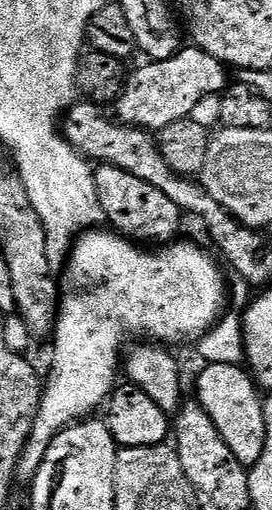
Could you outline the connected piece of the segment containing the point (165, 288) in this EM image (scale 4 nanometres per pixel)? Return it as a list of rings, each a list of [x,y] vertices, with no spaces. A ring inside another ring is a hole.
[[[91,229],[82,232],[75,239],[64,268],[66,276],[63,279],[61,276],[60,279],[60,306],[56,312],[56,330],[52,335],[54,360],[50,363],[50,376],[47,374],[44,379],[38,421],[22,451],[22,460],[18,462],[16,479],[19,484],[33,484],[40,465],[46,459],[50,442],[65,427],[91,418],[97,412],[94,410],[109,400],[119,382],[118,375],[120,379],[122,346],[129,335],[147,335],[150,338],[147,340],[158,345],[194,345],[218,326],[227,310],[226,279],[218,268],[219,260],[214,260],[208,252],[201,251],[194,243],[178,242],[154,249],[158,251],[141,251],[138,248],[141,246],[135,240],[110,229]]]

